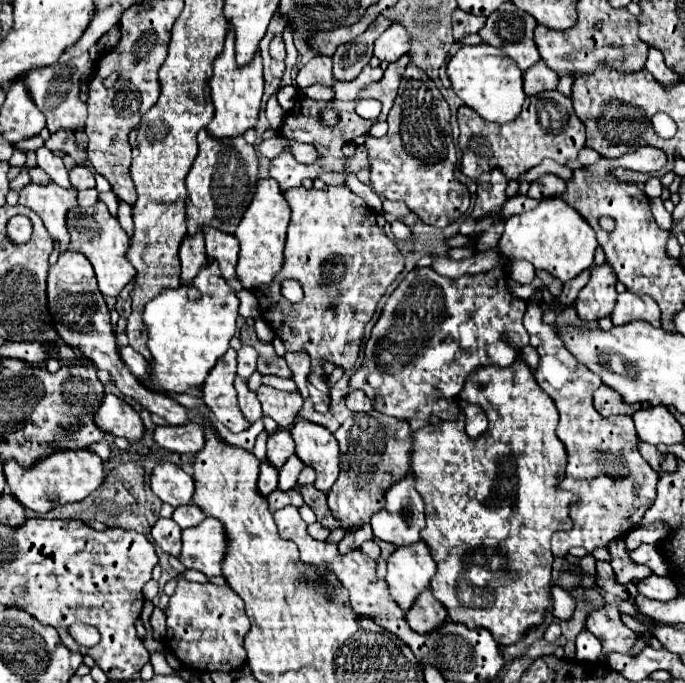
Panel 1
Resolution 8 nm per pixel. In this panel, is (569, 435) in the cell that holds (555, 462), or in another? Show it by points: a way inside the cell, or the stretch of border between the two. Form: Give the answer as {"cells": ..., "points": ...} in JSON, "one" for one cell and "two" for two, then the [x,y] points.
{"cells":"two","points":[[553,400],[559,417],[556,433],[558,439],[564,444],[567,453],[565,475],[557,484],[557,488],[572,492],[576,496]]}

